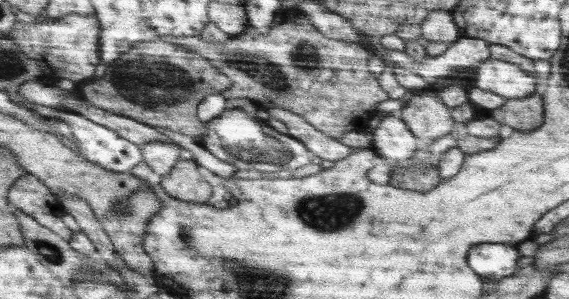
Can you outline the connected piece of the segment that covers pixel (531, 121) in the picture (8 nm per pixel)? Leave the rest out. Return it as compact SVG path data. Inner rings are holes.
M529 94L525 98L507 100L503 107L489 115L513 130L535 130L543 124L543 100L539 94Z

